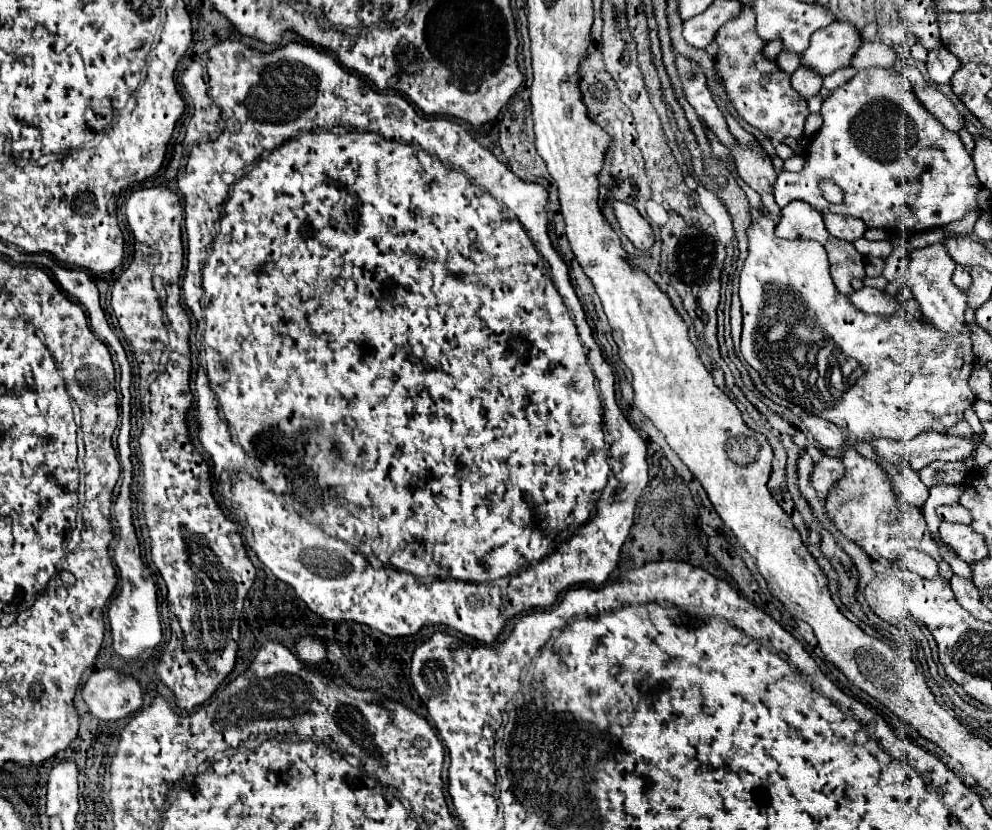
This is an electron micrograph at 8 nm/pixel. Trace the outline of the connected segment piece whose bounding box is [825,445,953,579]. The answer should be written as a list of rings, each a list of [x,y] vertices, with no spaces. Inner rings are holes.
[[[845,445],[841,449],[841,463],[845,473],[829,489],[825,501],[825,517],[853,543],[857,543],[871,557],[883,559],[901,559],[907,549],[919,549],[929,553],[937,563],[941,577],[951,579],[953,571],[941,559],[937,543],[931,539],[931,533],[925,525],[925,519],[917,507],[907,505],[903,499],[897,499],[897,493],[889,477],[871,461],[861,457],[853,447]]]

